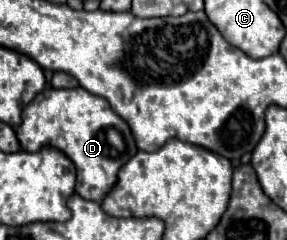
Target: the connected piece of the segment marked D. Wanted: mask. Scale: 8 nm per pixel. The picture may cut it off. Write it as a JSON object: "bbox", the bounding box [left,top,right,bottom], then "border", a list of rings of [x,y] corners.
{"bbox":[16,88,138,202],"border":[[[44,88],[24,110],[22,124],[16,128],[22,150],[36,152],[42,144],[54,144],[76,166],[76,194],[84,200],[100,202],[114,186],[118,170],[138,152],[128,124],[110,108],[108,100],[84,88]]]}

